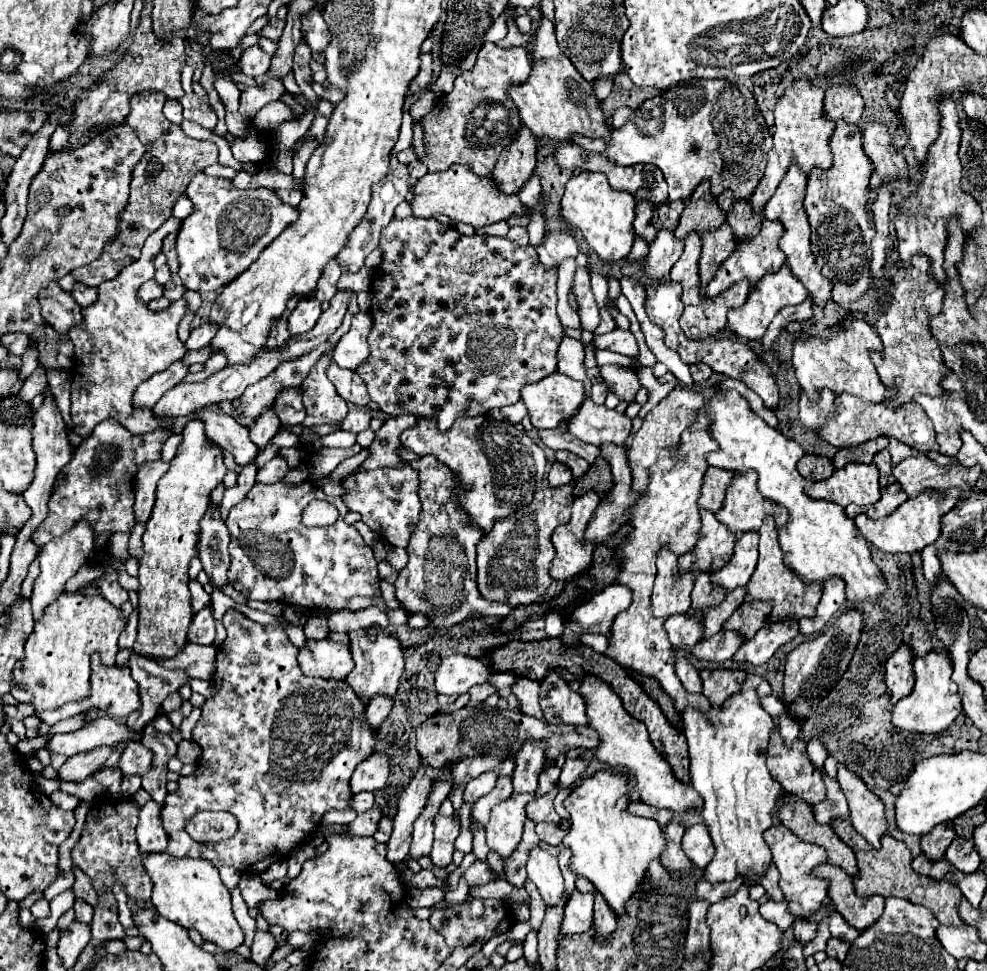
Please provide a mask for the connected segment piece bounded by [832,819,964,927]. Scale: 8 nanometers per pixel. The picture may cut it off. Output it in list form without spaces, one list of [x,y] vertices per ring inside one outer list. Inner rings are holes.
[[[836,819],[832,823],[832,827],[838,833],[838,837],[846,845],[850,845],[854,849],[854,853],[856,853],[860,871],[858,871],[858,877],[854,877],[854,889],[856,889],[858,897],[874,897],[874,895],[902,897],[902,899],[908,899],[908,901],[912,901],[916,905],[928,907],[942,925],[954,925],[954,927],[962,927],[964,925],[962,917],[958,915],[958,905],[964,899],[962,891],[956,885],[948,883],[946,879],[934,881],[934,879],[928,879],[928,877],[918,875],[916,871],[912,871],[912,867],[910,867],[912,857],[910,857],[908,847],[902,841],[896,841],[890,835],[884,835],[882,849],[872,849],[868,845],[868,841],[864,841],[864,837],[856,835],[856,829],[850,825],[850,821]]]

